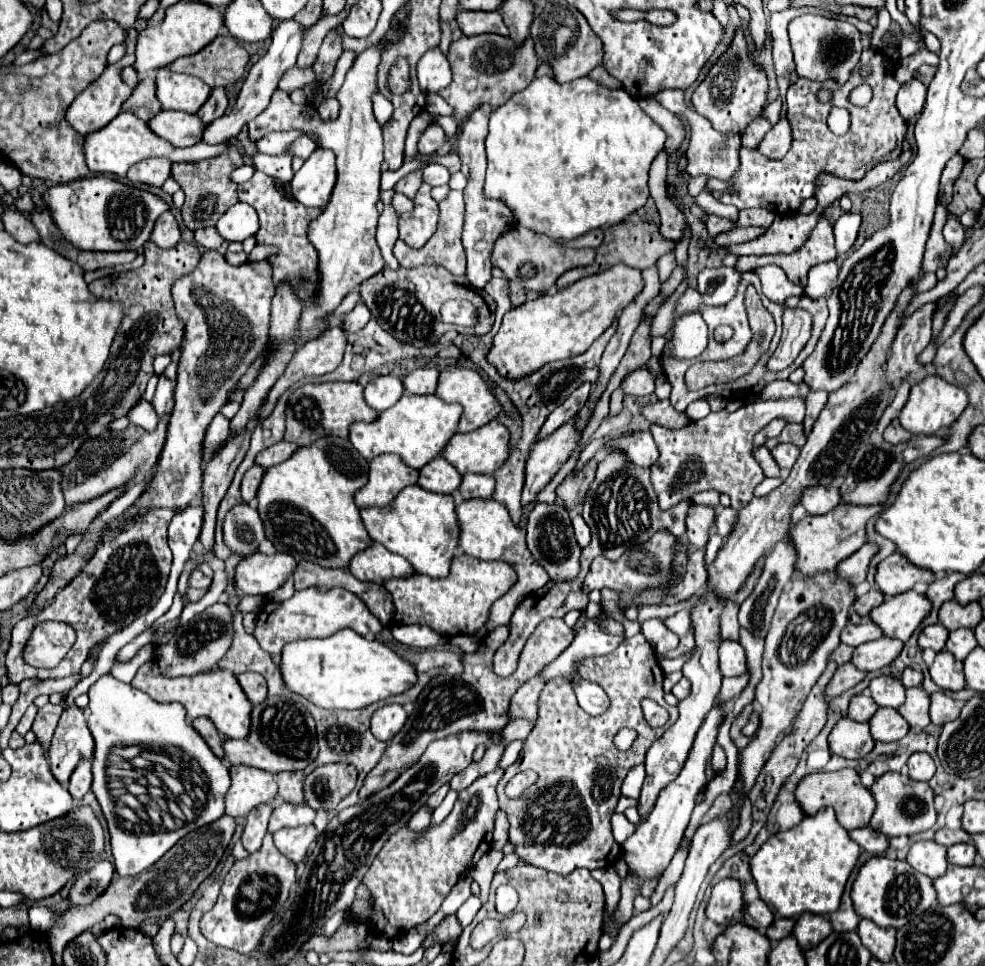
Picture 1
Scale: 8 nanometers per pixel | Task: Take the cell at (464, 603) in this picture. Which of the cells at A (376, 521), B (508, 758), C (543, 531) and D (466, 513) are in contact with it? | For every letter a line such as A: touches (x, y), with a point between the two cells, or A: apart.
A: touches (439, 577)
B: apart
C: apart
D: touches (494, 560)

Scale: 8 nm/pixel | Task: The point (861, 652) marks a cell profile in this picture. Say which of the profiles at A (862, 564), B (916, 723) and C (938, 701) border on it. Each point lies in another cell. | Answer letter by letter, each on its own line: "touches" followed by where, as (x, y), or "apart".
A: apart
B: apart
C: apart

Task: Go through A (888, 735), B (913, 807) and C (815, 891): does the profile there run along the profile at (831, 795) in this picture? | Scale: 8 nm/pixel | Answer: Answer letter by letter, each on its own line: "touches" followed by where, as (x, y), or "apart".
A: apart
B: touches (875, 805)
C: touches (835, 815)

